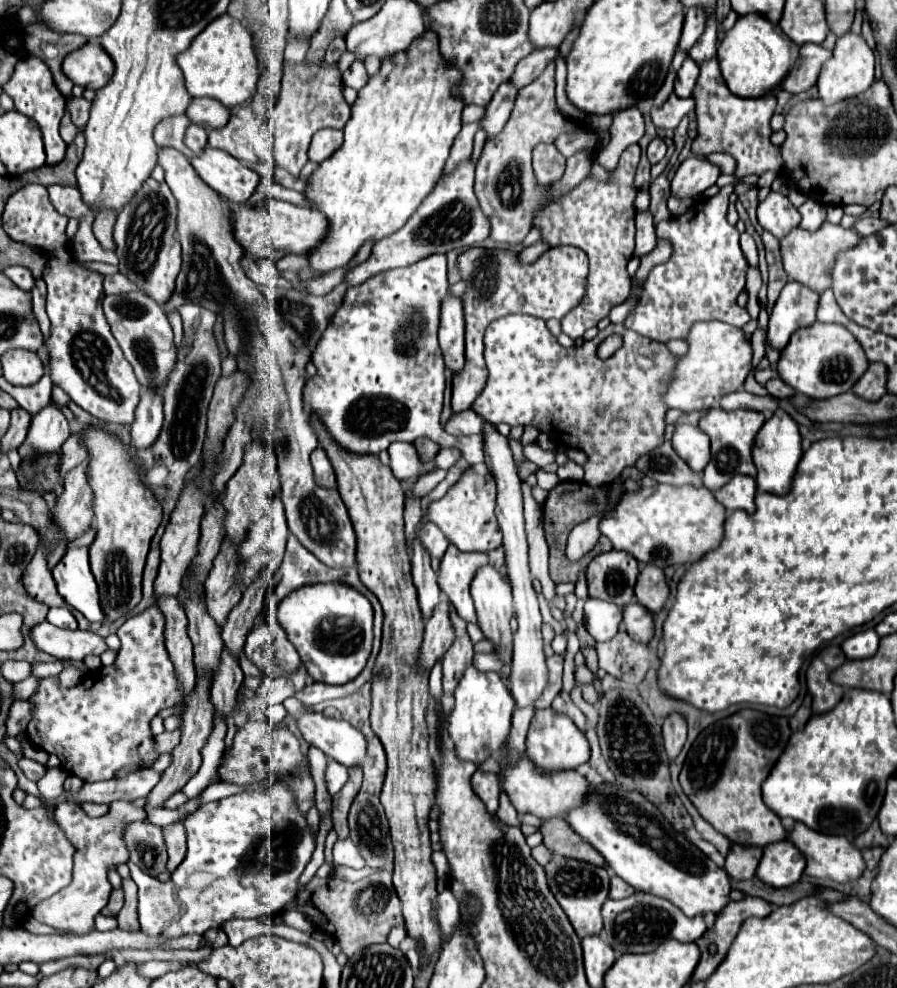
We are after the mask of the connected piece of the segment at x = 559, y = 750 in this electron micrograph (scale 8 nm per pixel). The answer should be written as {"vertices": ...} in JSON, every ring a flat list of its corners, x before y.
{"vertices":[[541,709,535,711,531,727,529,727,529,735,527,735,527,757,545,771,567,771,567,769,577,769,579,765,589,761,589,743,587,737,575,727,575,723,549,709]]}

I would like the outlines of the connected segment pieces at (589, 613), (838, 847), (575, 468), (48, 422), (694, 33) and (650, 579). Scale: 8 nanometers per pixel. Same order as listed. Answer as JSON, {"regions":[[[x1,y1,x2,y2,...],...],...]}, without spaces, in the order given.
{"regions":[[[591,597,585,601,583,623,595,641,611,641,619,631,621,619,621,607,609,605,609,601,597,601]],[[795,823,793,831,787,833,787,841,791,841,805,855,805,859,807,859,805,873,809,877,815,877,815,879,833,879,837,883,845,883,845,881,857,879,861,875,861,871,865,869,861,851,855,849,851,845,851,841,847,837,843,837,843,835,823,835,823,833,817,833,813,829,809,829,803,823]],[[569,461,565,467,559,467,557,469,557,475,561,481,567,481,567,479,573,479,573,481,581,481,583,479,583,467]],[[49,401,31,421,25,443,19,447,19,455,29,453,59,453,61,445,69,437,69,425,63,411]],[[687,9,679,47,689,51,693,47,693,43,701,37,703,29,705,29,705,9]],[[643,565,637,585,635,585,637,603,647,607,651,613,659,613,669,597,669,585,665,581,663,569,655,565]]]}

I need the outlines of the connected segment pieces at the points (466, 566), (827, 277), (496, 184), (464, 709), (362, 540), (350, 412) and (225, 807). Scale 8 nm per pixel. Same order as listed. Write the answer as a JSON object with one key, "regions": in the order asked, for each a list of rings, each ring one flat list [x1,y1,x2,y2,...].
{"regions":[[[449,545,449,549,445,551,441,559,439,587,467,623,477,623,469,585,473,581,473,573,481,569,481,565,487,565,487,563,489,563,487,555,463,553,455,545]],[[823,223,821,229,817,229,813,233,797,227,787,237,781,239,781,255,783,255,785,271,795,281,807,285,809,289,813,289,817,293,823,293,833,283,831,269,833,269,833,261,835,261,837,253,851,249,853,245,857,245,859,239,861,237,853,229,843,229,841,225,833,225,833,223]],[[551,61,545,71,533,79,529,85,519,89,513,113,505,123,505,129,493,137,493,141,485,141,483,153,477,159,477,177,475,177,475,193,481,201,483,213,491,221,491,237,501,243,517,245,525,239,533,225,533,213,549,201,549,197,561,197,569,189,575,189,591,171,595,153,575,153,567,159,567,171,553,185,553,189,541,189,537,185,533,167,531,167,531,149,537,143,553,143,565,131,565,117,557,113,555,103,555,61]],[[469,667,455,689,455,709,447,721,447,733,453,741,453,749,459,759,483,763,489,755,497,753,509,739,511,715,515,711,515,701,505,687,503,679,495,671,481,673]],[[311,415,311,425,325,449,335,475,337,489,349,511,357,533,357,569,363,585,379,599,383,607,383,641,373,667,371,679,371,727,381,739,387,753,387,777,381,791,381,805,385,807,391,839,395,847,393,885,403,905,403,919,407,935,425,945,421,967,429,965,429,957,439,949,441,929,437,921,437,889,435,865,431,861,431,833,429,811,437,793,437,769,429,751,429,727,425,721,429,709,429,669,417,669,417,653,423,641,423,617,417,603,417,589,411,581,411,559,405,543,405,492,393,477,391,469,379,457,353,457,345,449,337,449,329,441,329,433]],[[429,255,411,267,377,273,377,277,369,277,369,281,347,289,341,307,333,315,311,357,319,379,309,379,303,389,305,407,311,409,311,413,327,427,341,447,361,455,377,455,393,441,411,443,419,437,429,437,437,441,440,447,459,447,469,466,484,462,481,434,455,437,443,431,439,423,445,391,445,364,437,343,437,329,441,301,447,295,447,289,449,283,445,255]],[[285,781,273,783,267,789,271,803,279,817,275,817,271,831,261,835,261,823,237,823,237,795,213,803,205,803,185,819,187,827,187,855,183,863,171,873,169,883,159,883,147,877,137,865,131,867,131,877,139,887,139,923,149,935,181,937,187,933,205,933,227,919,249,919,249,897,257,897,257,917,279,913,299,891,299,877,305,871,315,851,315,833,303,813,299,813,293,789]]]}

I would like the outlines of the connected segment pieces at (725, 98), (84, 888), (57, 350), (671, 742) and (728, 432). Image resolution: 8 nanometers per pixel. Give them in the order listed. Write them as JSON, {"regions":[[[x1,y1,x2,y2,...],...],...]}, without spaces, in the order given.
{"regions":[[[709,59,701,63,701,73,697,85,693,89,695,99,695,113,697,113,697,139,693,141,691,149,695,155,709,155,715,151,727,153,735,159,735,177,745,175,761,175,765,171,781,171,783,159,769,141,771,135,771,117,775,113,777,97,773,91,765,93,765,97,757,97,757,101,749,101,745,97,737,97,729,93,717,59]],[[119,800,109,805,109,813,103,817,87,817,85,811,79,805,73,803,61,803,55,807,55,821,64,831,69,841,75,845,75,867,73,867,73,881,53,897,41,901,33,909,33,917,39,923,51,925,59,931,69,931,69,933,89,933,93,929,93,919,95,915,107,905,109,895,111,895,111,883,107,879,107,873,111,865,127,863,129,851,125,849,123,833,125,825,129,821,145,819,146,813,143,808,134,806,133,801]],[[29,183,21,187,17,193,13,193,7,199,5,213,3,213,3,229,13,241,19,243,33,243,37,249,41,249,47,257,47,267,43,273,43,281,47,283,47,315,51,319,51,331,45,341,45,351,49,355,49,375,53,385,61,387,81,409,89,411,93,417,99,417,109,423,123,423,131,425,135,407,139,403,139,383,135,379,133,367,129,361,125,361,121,347,117,345,113,333,109,331,109,323,103,315,103,285,101,285,101,273,85,269,77,265,77,261,69,253,69,239,65,235,67,229,67,217,57,213,51,207,51,201,47,197,47,189,43,185]],[[671,713,665,717,663,739,665,739,665,749,669,759,675,759,687,739,687,721,681,713]],[[711,409,701,421,699,427,709,435,711,439,711,461,707,463,703,471,703,483,707,489,715,491,723,487,727,481,731,481,735,475,757,475,757,469,751,459,751,447,757,431,765,423,765,417,759,411,723,411,723,409]]]}

